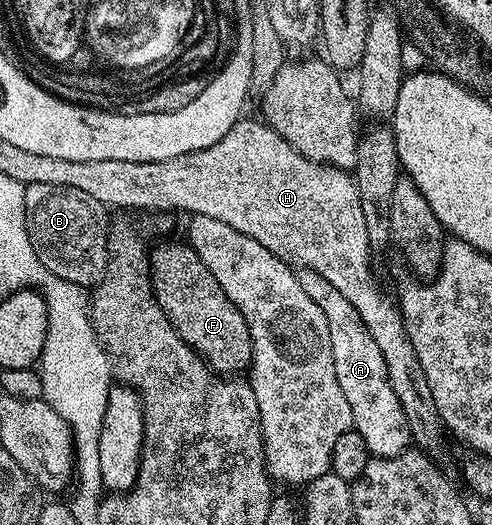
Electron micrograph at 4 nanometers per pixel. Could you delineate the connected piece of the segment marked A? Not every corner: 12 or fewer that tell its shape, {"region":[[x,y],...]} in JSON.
{"region":[[331,333],[340,392],[370,455],[400,456],[410,425],[376,340]]}

